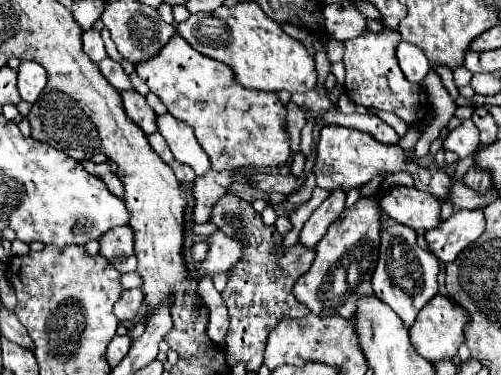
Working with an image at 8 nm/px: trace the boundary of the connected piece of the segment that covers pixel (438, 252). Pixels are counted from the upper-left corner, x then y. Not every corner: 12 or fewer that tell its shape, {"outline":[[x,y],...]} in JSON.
{"outline":[[458,210],[424,238],[448,264],[484,232],[482,210]]}

